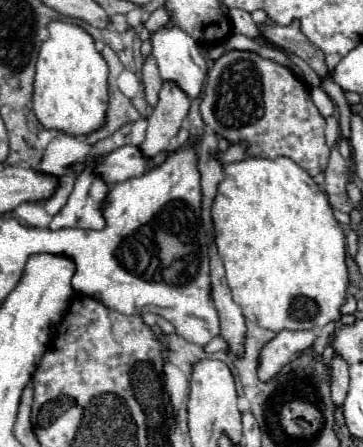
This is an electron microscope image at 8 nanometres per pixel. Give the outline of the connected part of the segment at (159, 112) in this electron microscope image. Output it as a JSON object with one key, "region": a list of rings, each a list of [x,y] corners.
{"region":[[[167,80],[159,92],[159,102],[149,118],[145,142],[139,146],[145,156],[165,152],[171,146],[171,138],[177,136],[183,118],[187,116],[191,98],[171,80]]]}

